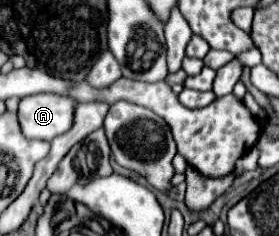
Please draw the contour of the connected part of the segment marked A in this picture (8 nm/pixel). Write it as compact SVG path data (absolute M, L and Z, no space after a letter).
M40 93L20 101L18 119L22 133L30 139L52 141L72 127L72 113L76 103L66 95Z

